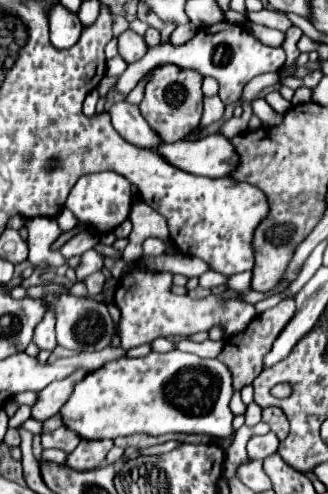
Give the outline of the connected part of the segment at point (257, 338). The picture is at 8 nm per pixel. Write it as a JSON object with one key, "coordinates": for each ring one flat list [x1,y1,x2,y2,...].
{"coordinates":[[291,298,281,300,277,306,265,310,263,314,259,314,243,334,233,336,225,342,225,348,217,358,223,360,229,366,229,370,233,374,233,388,235,390,241,390,247,384,253,384,253,380,261,374,263,356,271,350,271,344,277,340,279,332,287,326,287,320,291,320,291,316,295,316,295,302]]}

